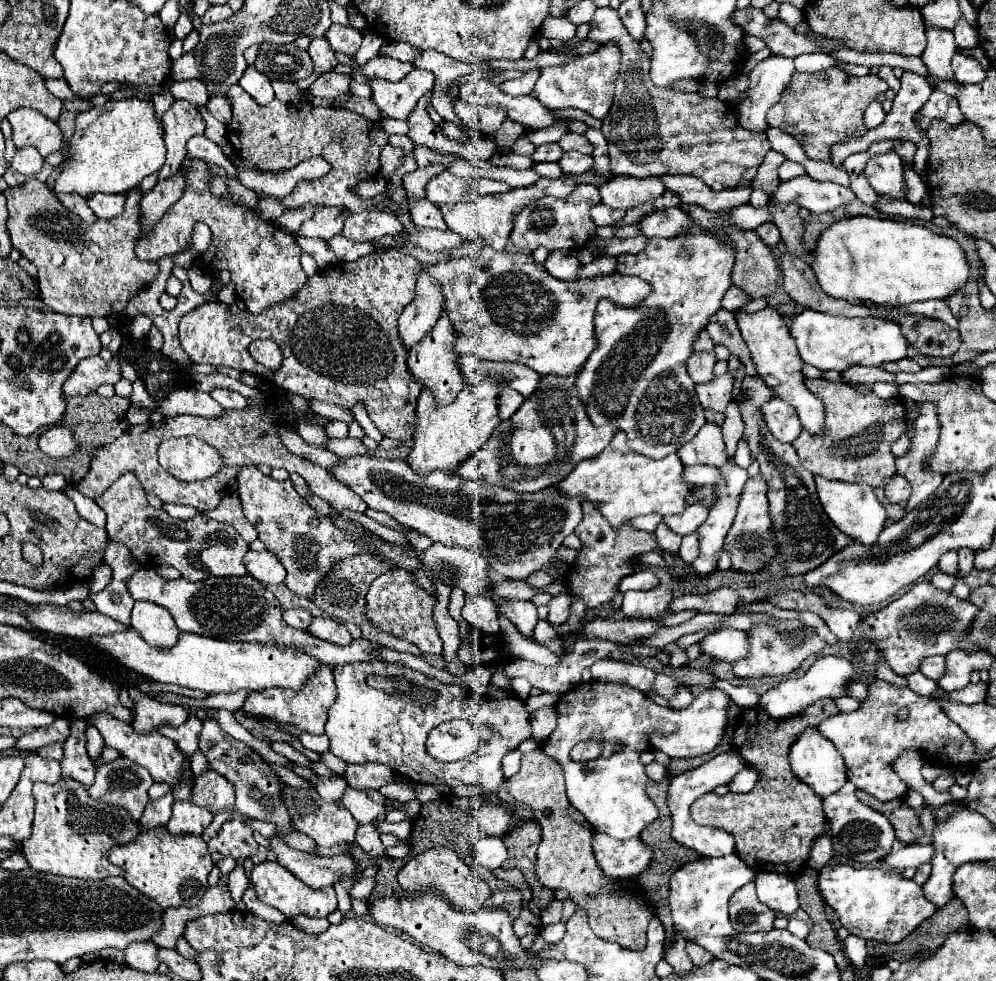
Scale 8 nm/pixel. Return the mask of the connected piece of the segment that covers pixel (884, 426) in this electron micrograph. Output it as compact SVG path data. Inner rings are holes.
M806 380L812 394L824 400L826 406L826 430L820 436L812 436L806 430L794 442L798 458L806 470L814 476L848 478L848 482L866 482L870 486L882 486L896 474L894 456L890 446L906 430L906 408L902 398L882 400L876 394L860 396L848 384L836 384L828 380Z

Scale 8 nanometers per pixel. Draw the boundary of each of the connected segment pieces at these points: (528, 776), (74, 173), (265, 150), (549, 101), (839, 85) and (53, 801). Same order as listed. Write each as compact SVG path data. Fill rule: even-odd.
M540 748L524 754L520 772L508 780L508 794L516 802L530 804L542 828L536 864L540 884L550 890L568 890L570 898L588 910L590 928L600 938L616 942L624 948L644 949L648 922L656 916L654 904L650 898L638 892L636 878L632 878L632 882L612 882L612 878L604 878L592 850L594 830L588 826L586 818L582 818L582 814L570 806L560 764L554 758L548 758L548 754L544 754ZM620 886L636 886L636 894L632 894L632 898L616 898L616 890L620 890Z
M128 98L128 100L110 100L100 108L92 108L90 112L82 112L76 116L76 130L72 138L68 138L68 162L60 164L62 172L54 182L56 194L78 194L88 198L96 192L104 194L126 194L136 188L146 176L158 172L164 164L166 146L162 138L162 124L154 116L152 102Z
M238 84L228 90L228 96L234 104L234 114L226 124L226 138L240 158L246 158L260 170L290 170L312 156L322 156L328 160L328 164L332 164L332 172L328 176L322 180L302 182L292 196L282 198L280 202L284 206L298 208L304 204L322 204L348 206L352 212L394 212L386 202L374 204L372 200L362 200L352 192L360 180L366 180L380 170L380 152L388 144L388 136L376 122L368 122L366 118L360 118L348 110L316 108L310 102L302 110L296 110L292 104L284 104L280 100L260 106Z
M602 44L598 52L580 56L566 66L544 68L534 86L534 96L550 110L578 108L578 110L602 120L612 106L614 82L616 82L618 70L620 70L620 48L614 44Z
M828 68L814 74L794 72L792 82L786 86L780 102L772 106L768 124L794 136L810 160L830 162L832 146L844 142L844 138L850 138L854 134L864 134L864 110L878 94L886 90L888 84L874 74L858 78L848 76L838 68Z
M64 776L56 784L36 784L32 796L36 802L32 834L20 844L22 856L30 868L84 880L124 876L122 868L108 861L108 853L113 846L134 841L140 831L140 824L132 822L132 816L124 808L96 802L88 794L88 788Z

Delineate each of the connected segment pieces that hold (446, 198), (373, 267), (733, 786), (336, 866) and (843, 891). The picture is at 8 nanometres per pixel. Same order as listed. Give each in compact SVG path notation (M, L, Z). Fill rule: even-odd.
M448 170L438 174L426 184L426 200L432 204L458 204L458 202L468 202L478 196L476 192L476 180L464 180Z
M382 248L354 262L336 262L326 270L316 272L306 280L304 288L296 292L296 298L290 298L288 302L278 302L276 306L270 306L260 314L240 310L236 304L202 304L180 318L178 338L182 350L190 356L194 364L228 366L240 372L270 378L280 390L304 396L308 400L316 398L328 404L338 404L346 410L352 410L358 402L362 402L368 418L384 436L394 440L412 440L416 426L416 400L422 392L422 386L408 372L408 354L398 340L398 318L406 304L414 300L418 272L420 264L416 258L406 256L396 248ZM256 338L272 338L278 342L284 360L276 372L270 372L262 364L256 364L254 358L248 354L248 346Z
M744 768L740 774L736 774L736 778L732 778L732 782L728 782L728 790L730 790L730 792L736 792L736 794L750 792L750 790L754 788L756 780L758 780L756 770Z
M272 838L272 850L276 852L278 862L282 866L286 866L294 876L304 880L314 890L334 886L342 878L354 878L358 870L358 864L350 854L318 858L318 856L310 856L306 852L288 848L278 838Z
M828 864L820 870L818 888L824 900L838 912L842 926L850 934L866 940L896 944L938 910L926 900L922 888L914 880L904 878L900 872L892 870Z

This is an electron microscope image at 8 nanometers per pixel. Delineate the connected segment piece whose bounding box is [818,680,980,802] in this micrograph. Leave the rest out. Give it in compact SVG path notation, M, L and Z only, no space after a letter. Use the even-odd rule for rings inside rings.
M876 680L874 684L870 684L868 700L864 700L856 712L830 716L818 726L818 730L844 756L844 762L848 766L848 780L856 788L884 802L902 798L906 794L906 784L900 780L900 776L892 768L892 762L906 748L918 748L924 754L924 758L932 758L934 762L944 766L946 764L976 766L980 762L968 736L960 730L960 726L956 726L940 710L936 700L924 698L920 694L914 694L908 688L900 688L884 680ZM904 706L910 710L910 718L900 722L896 720L896 712L898 708L904 708Z

